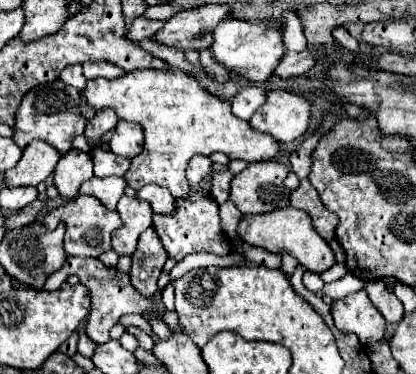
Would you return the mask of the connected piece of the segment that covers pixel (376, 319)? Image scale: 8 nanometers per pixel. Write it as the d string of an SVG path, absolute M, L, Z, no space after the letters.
M364 290L332 302L332 318L338 330L354 332L364 346L384 338L386 320Z

